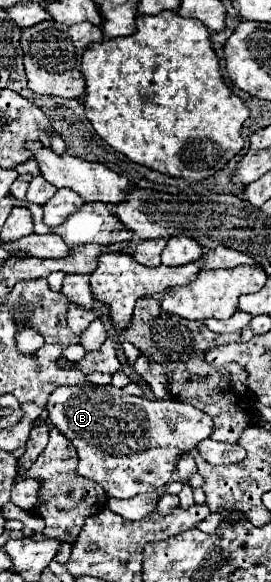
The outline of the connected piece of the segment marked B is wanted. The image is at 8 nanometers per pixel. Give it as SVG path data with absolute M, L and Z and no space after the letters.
M114 385L58 387L48 399L48 413L50 421L78 451L78 475L100 483L116 499L164 487L176 469L178 455L208 439L214 429L212 419L188 403L132 397Z

